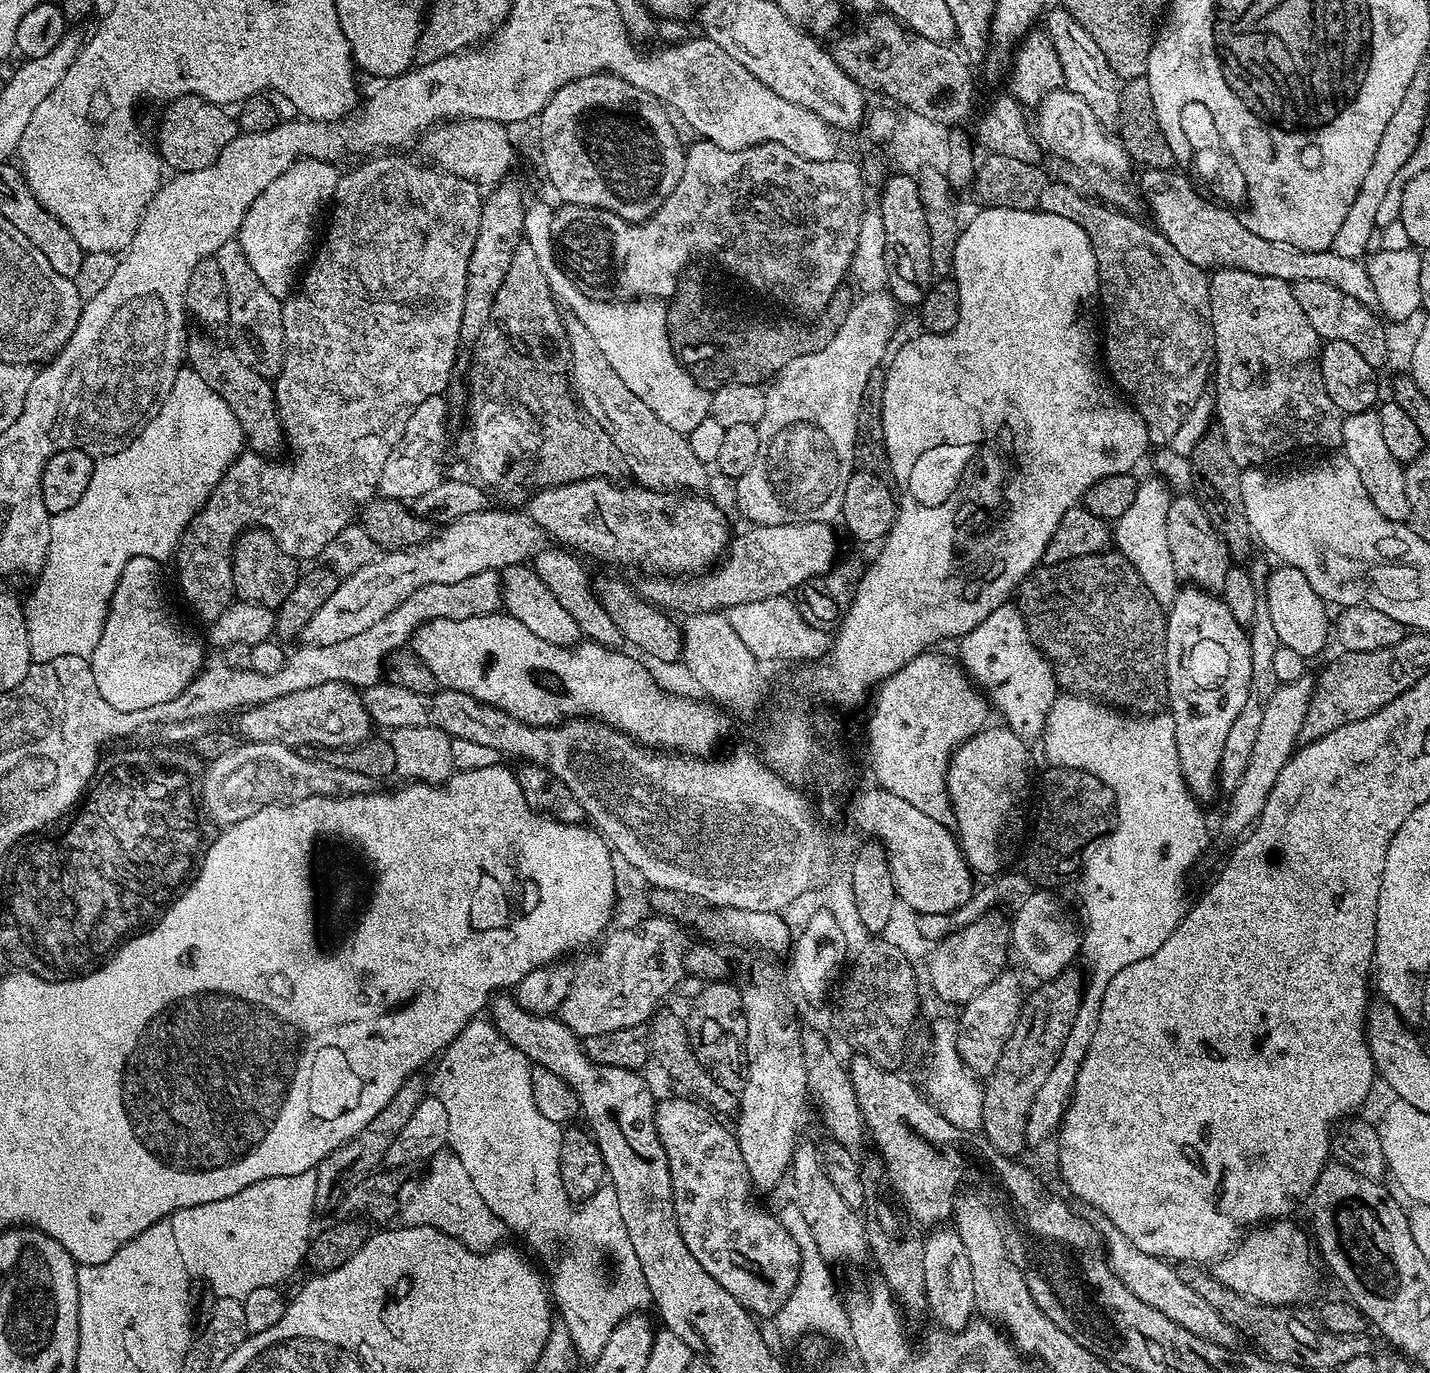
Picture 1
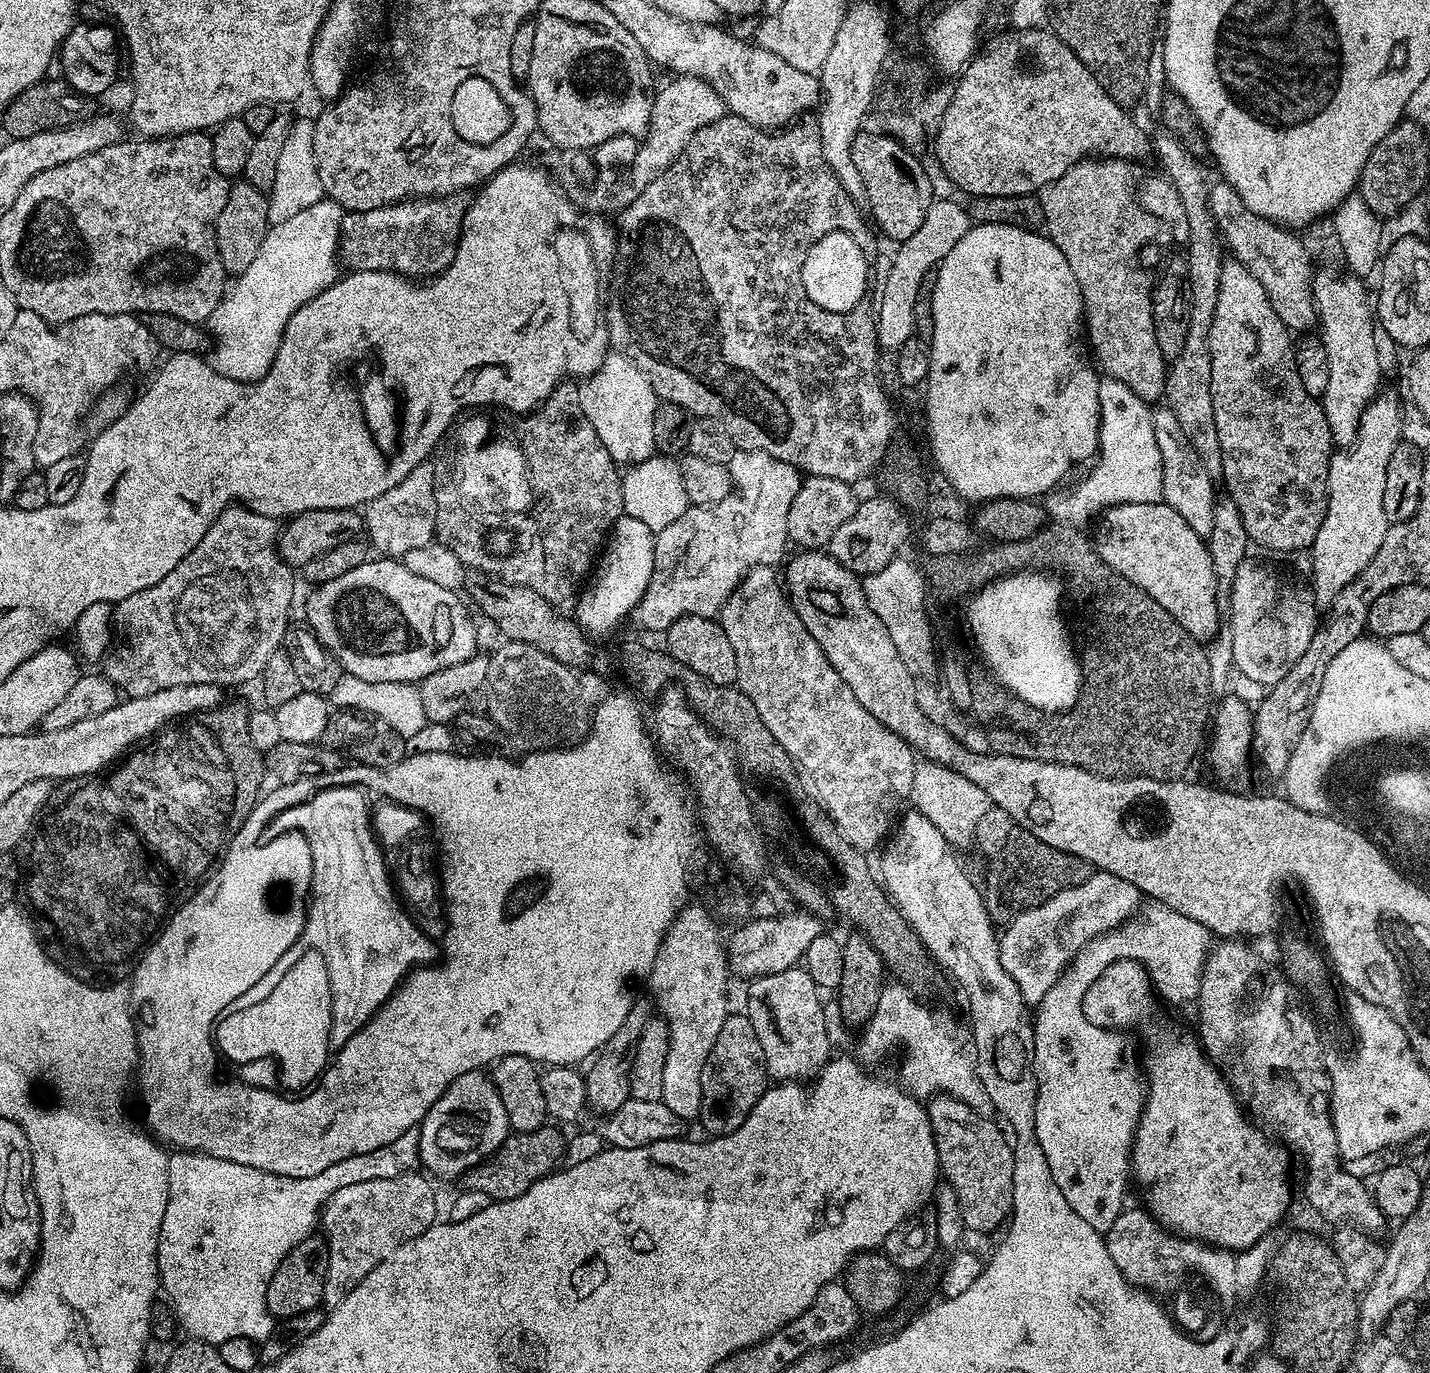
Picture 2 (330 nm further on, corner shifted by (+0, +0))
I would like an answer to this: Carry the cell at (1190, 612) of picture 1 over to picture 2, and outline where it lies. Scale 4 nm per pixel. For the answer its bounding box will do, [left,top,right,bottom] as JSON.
[1095,502,1222,642]

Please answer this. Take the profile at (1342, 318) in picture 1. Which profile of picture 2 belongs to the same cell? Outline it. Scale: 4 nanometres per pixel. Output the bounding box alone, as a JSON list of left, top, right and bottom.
[1208,183,1318,333]

